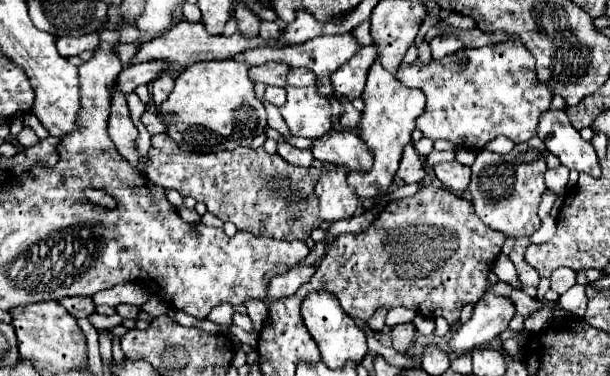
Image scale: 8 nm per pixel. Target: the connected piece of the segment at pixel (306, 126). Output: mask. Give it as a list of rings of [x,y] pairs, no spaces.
[[[291,70],[287,78],[287,102],[279,108],[295,136],[319,138],[331,126],[329,98],[317,96],[315,76],[309,70]]]

